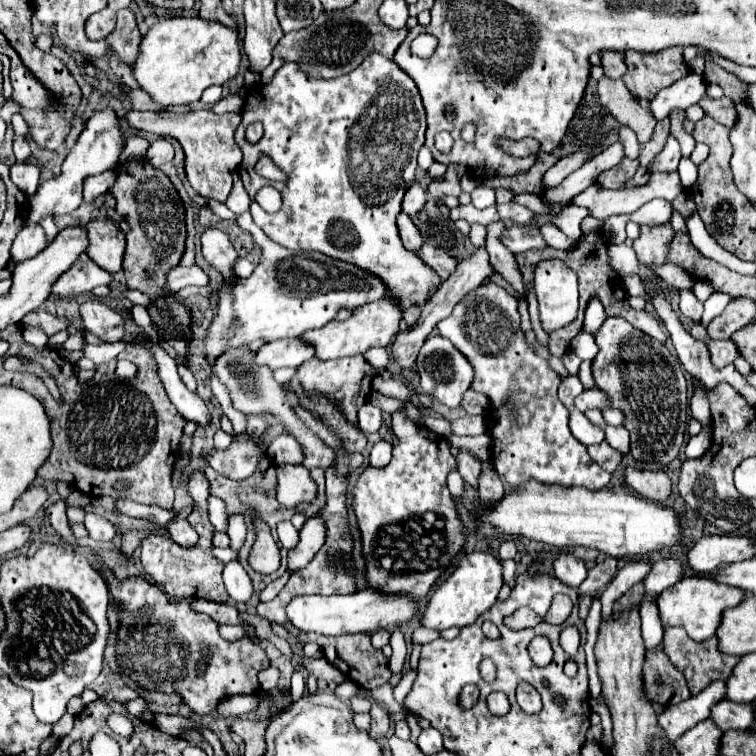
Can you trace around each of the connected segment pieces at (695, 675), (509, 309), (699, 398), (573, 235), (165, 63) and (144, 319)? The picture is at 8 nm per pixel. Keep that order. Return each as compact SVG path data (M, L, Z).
M666 628L664 630L664 646L666 646L666 654L670 656L670 660L684 672L686 676L686 682L688 682L688 688L692 694L698 694L702 692L710 682L714 680L726 680L726 676L730 676L734 664L740 660L738 656L726 656L722 652L718 652L718 646L716 646L716 636L702 642L702 644L696 644L694 640L688 638L688 634L682 630L682 628Z
M482 284L474 292L466 294L454 308L454 312L444 318L438 324L440 336L446 336L456 348L462 348L466 352L466 358L470 364L474 364L474 384L472 390L484 392L490 398L492 404L492 416L496 420L492 428L492 440L494 440L494 468L498 476L510 486L516 488L518 484L524 484L526 480L534 478L542 484L562 484L562 486L586 486L590 490L602 490L610 482L610 474L602 470L594 460L588 456L586 446L578 442L570 428L568 428L568 410L558 400L558 384L560 376L550 370L548 362L534 354L534 350L526 344L524 332L520 330L520 314L518 314L518 302L514 296L504 290L498 284Z
M694 388L690 412L692 412L692 418L696 418L702 424L702 428L710 424L710 408L706 404L706 396L702 396L702 388Z
M566 206L560 214L556 214L552 218L552 222L570 238L570 240L578 240L580 238L580 222L584 216L588 216L590 210L582 208L582 206Z
M166 18L150 26L142 36L132 76L150 98L162 106L180 106L200 100L208 86L224 84L238 72L240 48L238 32L214 20L202 18Z
M140 306L140 308L132 308L130 312L132 312L132 320L134 320L140 328L144 328L152 338L156 338L156 332L154 332L154 328L152 328L152 318L150 318L148 310L146 310L144 306Z

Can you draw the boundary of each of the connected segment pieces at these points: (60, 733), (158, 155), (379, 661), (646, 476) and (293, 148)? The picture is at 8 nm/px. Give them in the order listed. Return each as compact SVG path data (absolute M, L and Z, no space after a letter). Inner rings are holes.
M64 714L64 716L54 724L54 728L52 728L52 736L54 736L56 740L64 738L64 736L72 730L72 724L74 724L74 716L72 716L72 714Z
M156 140L156 142L150 144L146 160L148 160L154 168L160 168L162 164L172 162L172 158L174 158L174 148L172 148L172 144L170 144L168 140Z
M310 634L310 636L302 636L298 638L300 644L306 642L316 642L322 646L324 658L334 664L336 668L340 668L346 674L346 664L348 664L348 676L350 680L354 680L356 684L360 684L366 690L372 690L380 684L386 684L390 680L390 668L388 668L388 660L384 658L384 654L380 650L376 650L370 644L370 636L366 634L344 634L344 636L318 636L318 634Z
M632 466L626 468L626 484L642 498L654 500L654 502L664 502L672 490L672 482L664 472L638 470Z
M370 52L356 70L332 80L310 78L300 70L298 62L286 62L276 70L268 84L256 82L248 86L242 106L242 122L236 128L236 144L244 154L240 162L240 178L252 200L250 212L254 222L280 246L293 250L316 250L370 272L386 286L386 298L396 300L402 310L408 310L410 306L424 306L430 300L430 294L440 288L442 280L414 252L404 248L396 228L402 196L414 182L416 156L424 144L424 132L426 114L418 88L390 58ZM254 120L264 124L264 136L258 144L250 146L244 140L244 128ZM260 156L270 156L270 160L286 172L286 182L270 182L256 174L254 166ZM266 184L274 184L274 188L282 192L284 204L276 214L260 210L260 204L254 198Z

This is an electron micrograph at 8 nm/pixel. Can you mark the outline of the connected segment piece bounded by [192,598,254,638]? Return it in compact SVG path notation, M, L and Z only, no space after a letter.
M192 598L192 610L208 614L218 624L240 624L250 632L250 638L254 638L252 626L241 621L239 611L232 604L220 604L220 602L212 602L212 600Z

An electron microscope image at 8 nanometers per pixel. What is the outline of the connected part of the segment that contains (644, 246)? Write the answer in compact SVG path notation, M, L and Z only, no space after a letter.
M660 224L660 226L640 226L640 236L634 240L634 252L642 266L652 264L666 264L666 240L674 236L672 226Z

